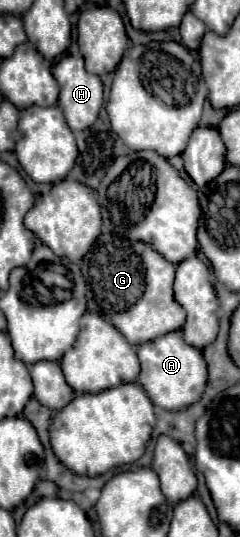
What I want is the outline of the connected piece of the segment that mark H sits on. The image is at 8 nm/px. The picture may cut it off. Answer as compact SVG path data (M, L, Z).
M73 35L73 41L69 48L71 50L69 49L66 52L66 56L63 56L53 66L53 76L55 76L55 80L61 86L61 94L59 94L59 102L57 104L65 112L65 120L67 120L69 128L73 128L73 132L77 132L77 130L89 128L97 120L99 110L103 106L103 84L101 84L99 76L89 74L85 70L84 59L80 56L75 35Z

